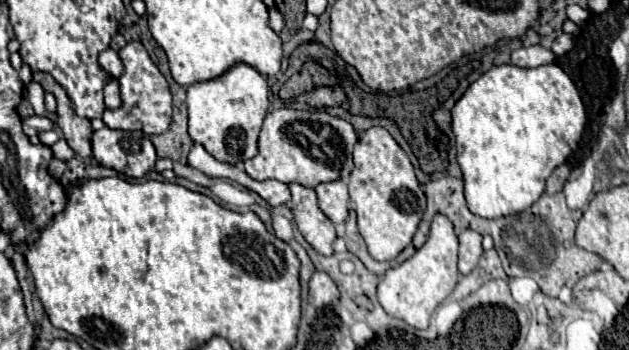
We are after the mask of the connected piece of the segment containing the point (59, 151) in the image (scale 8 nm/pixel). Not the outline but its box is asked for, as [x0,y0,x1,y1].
[51,139,75,161]

